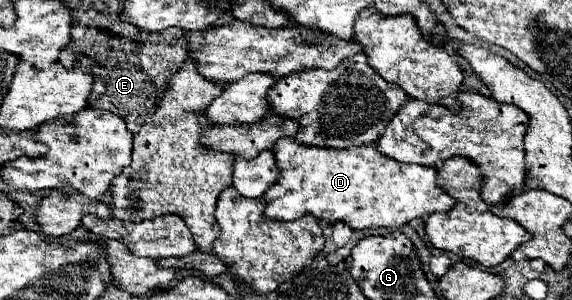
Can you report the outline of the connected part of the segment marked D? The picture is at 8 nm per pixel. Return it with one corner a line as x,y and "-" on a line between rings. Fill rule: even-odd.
280,138
272,148
280,166
280,180
268,188
266,216
296,220
308,212
326,222
346,222
354,230
398,228
414,218
450,210
456,200
438,186
438,170
402,164
378,152
376,144
352,148
322,148

